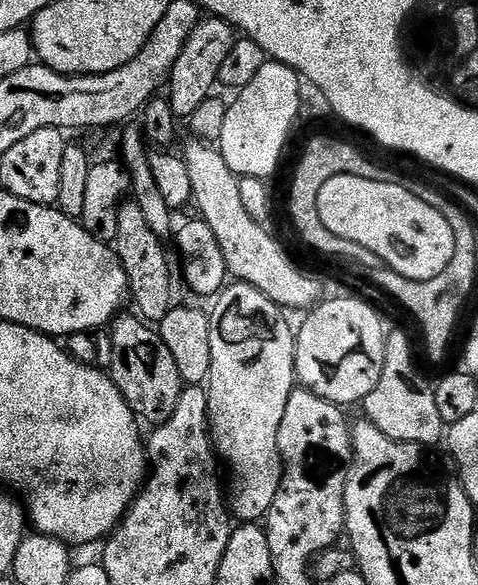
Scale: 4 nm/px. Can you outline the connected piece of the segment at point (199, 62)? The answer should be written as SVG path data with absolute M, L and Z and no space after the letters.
M214 16L200 19L197 28L189 34L167 85L167 97L177 119L190 119L193 112L212 95L212 89L218 83L221 64L232 52L233 44L238 39L238 31L231 23Z

